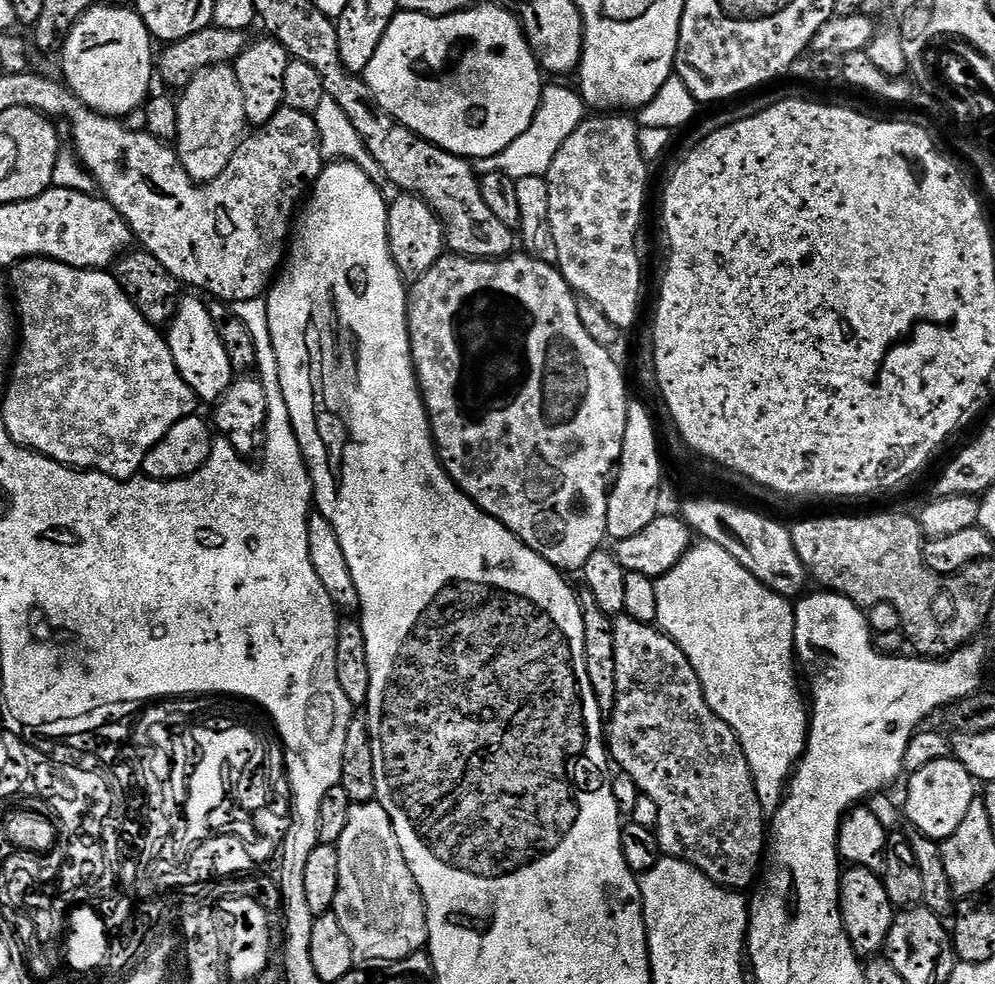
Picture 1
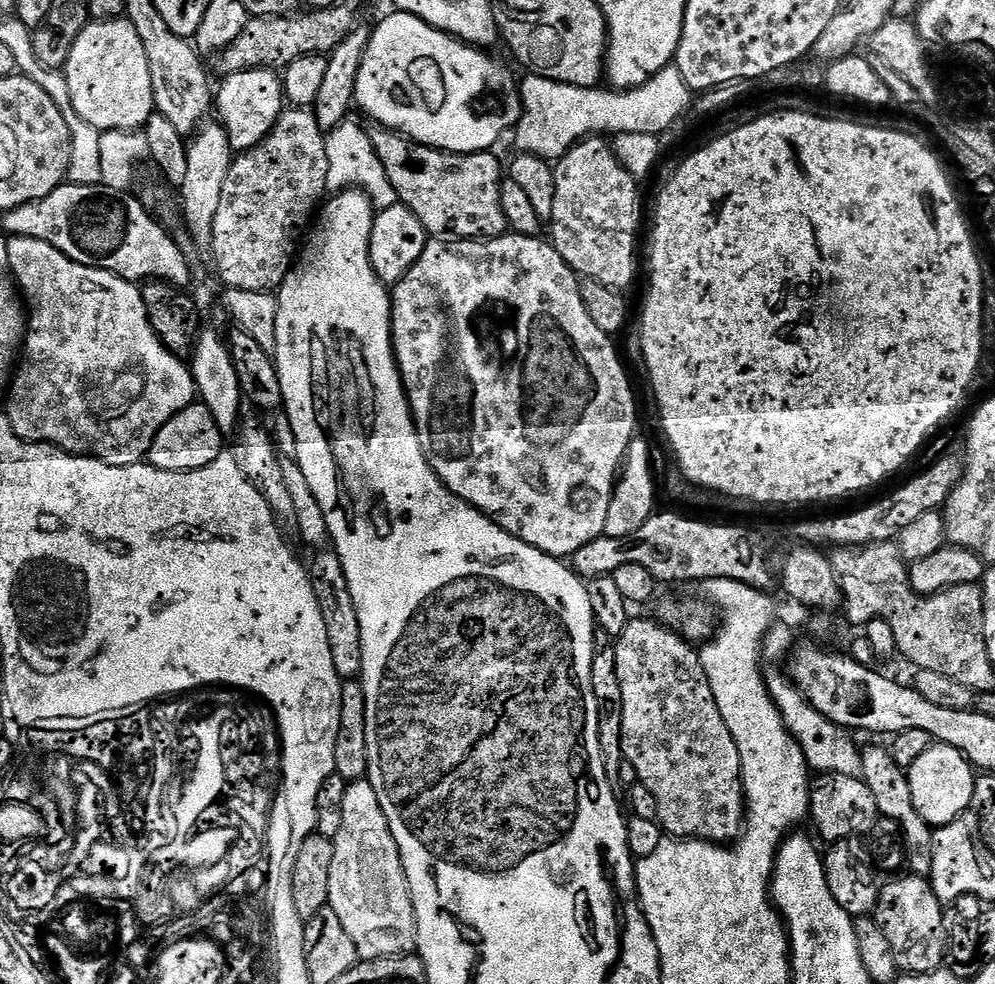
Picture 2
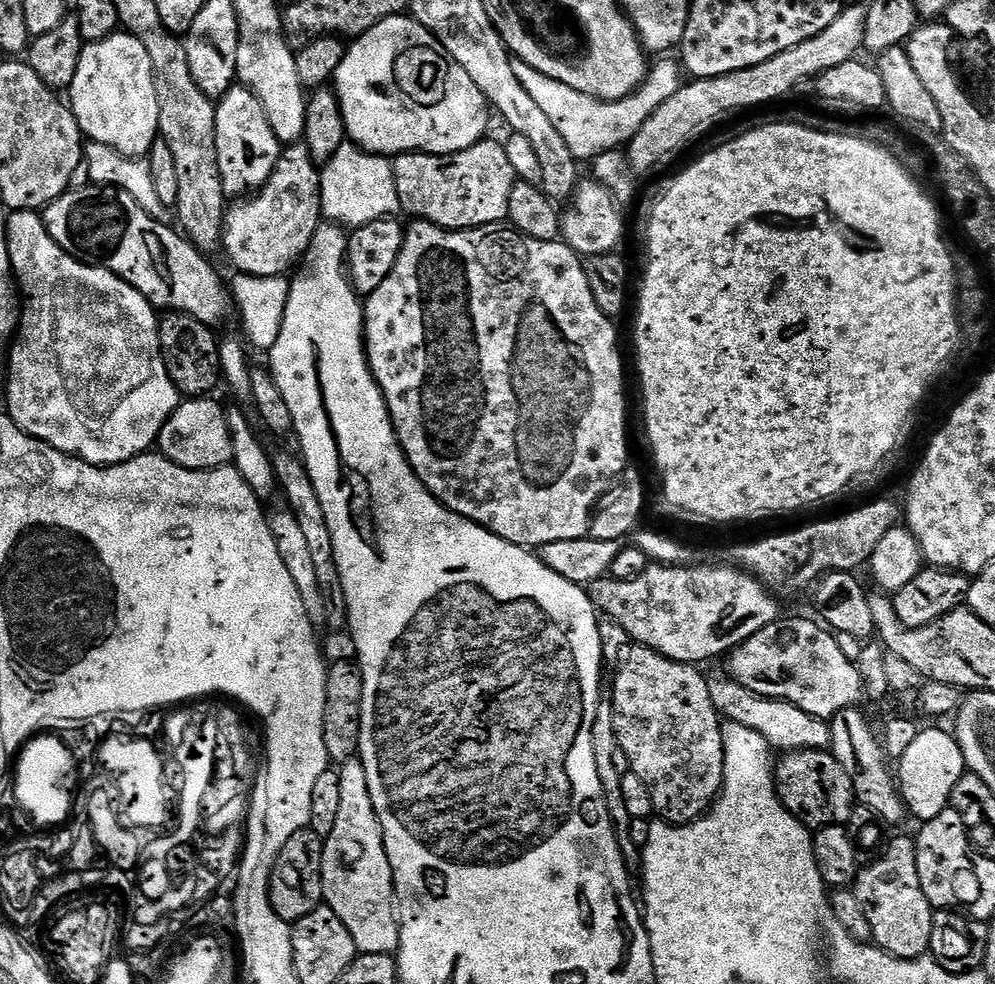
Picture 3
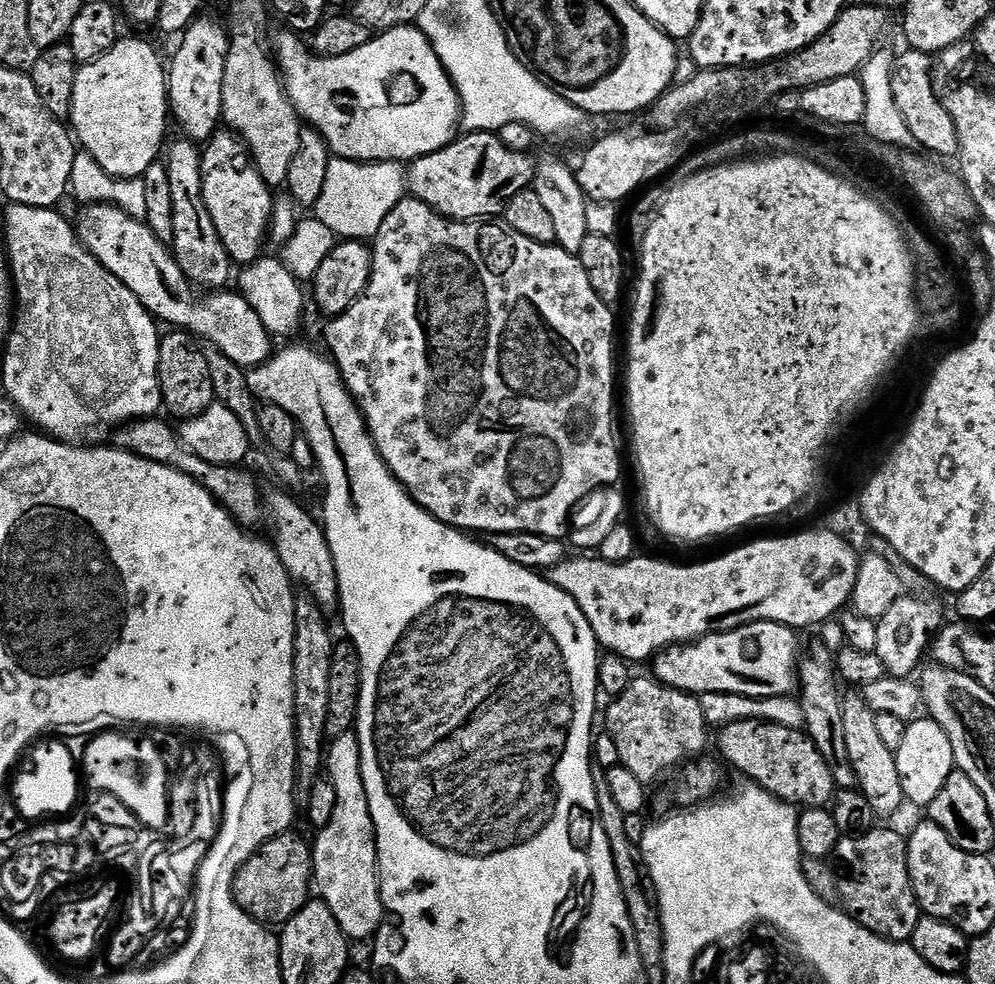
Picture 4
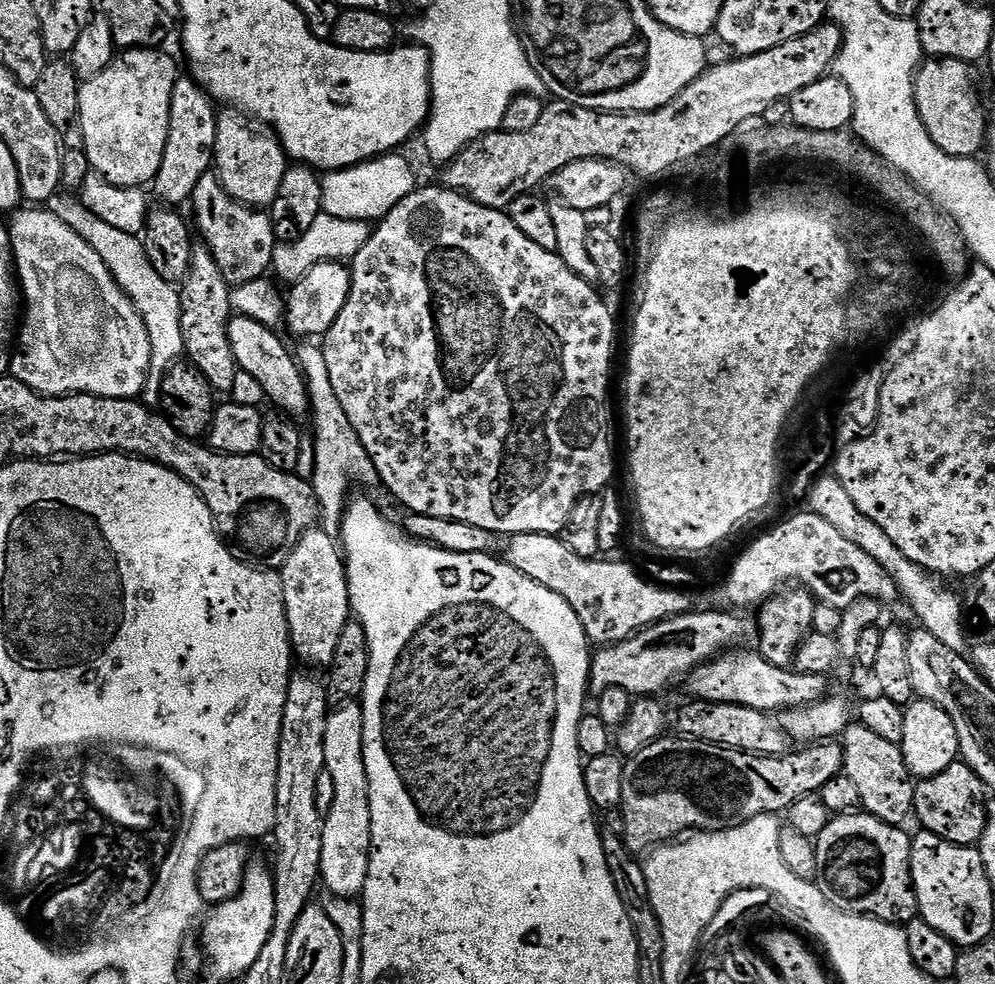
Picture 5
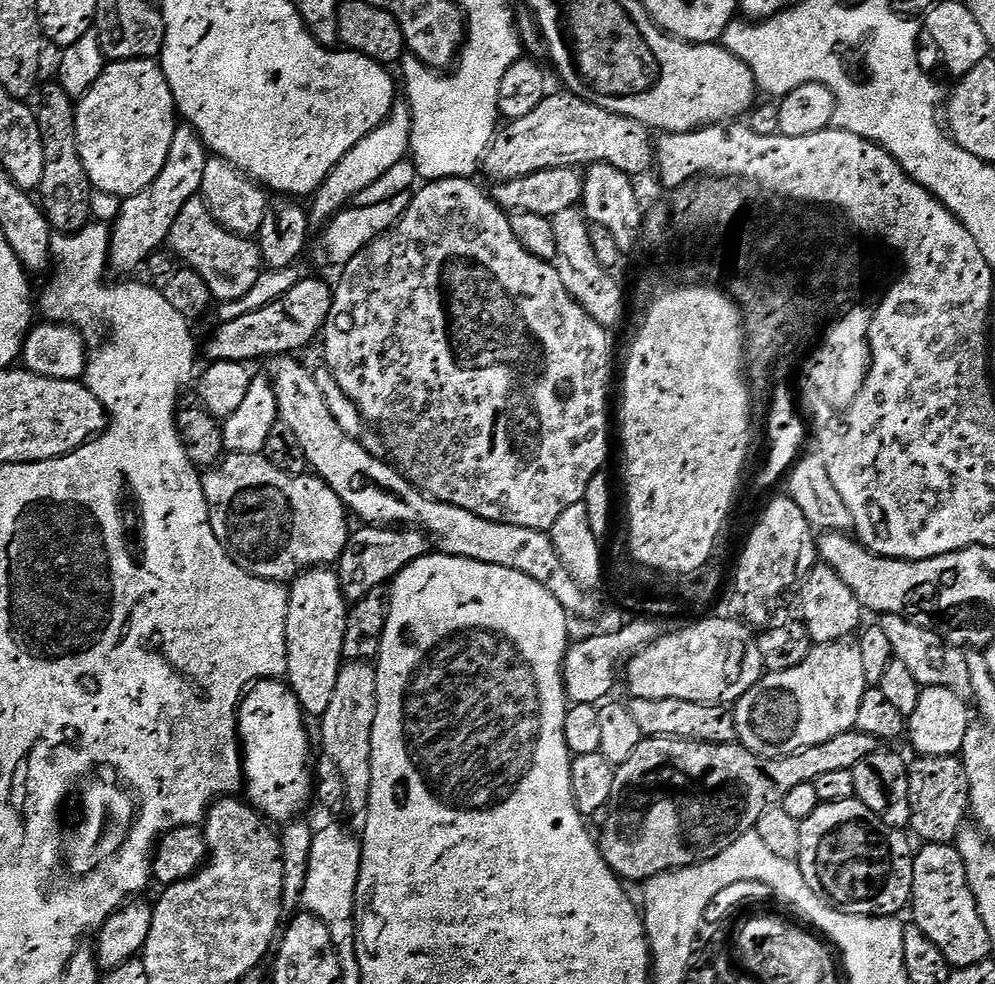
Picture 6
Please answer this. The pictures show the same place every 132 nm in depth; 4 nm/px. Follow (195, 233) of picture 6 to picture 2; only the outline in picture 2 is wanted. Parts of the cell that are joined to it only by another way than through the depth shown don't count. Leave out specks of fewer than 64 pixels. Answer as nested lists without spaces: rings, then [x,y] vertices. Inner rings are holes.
[[[255,68],[230,74],[219,83],[214,92],[214,108],[217,113],[220,111],[219,123],[226,130],[226,138],[230,138],[233,153],[249,152],[272,133],[280,116],[286,111],[281,77],[273,69]]]

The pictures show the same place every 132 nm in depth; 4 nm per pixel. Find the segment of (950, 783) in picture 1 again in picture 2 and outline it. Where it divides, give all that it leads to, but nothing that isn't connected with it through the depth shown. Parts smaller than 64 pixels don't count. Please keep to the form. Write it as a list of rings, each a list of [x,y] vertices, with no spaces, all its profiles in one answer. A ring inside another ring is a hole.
[[[933,743],[926,754],[922,754],[922,758],[918,758],[914,766],[907,769],[907,774],[910,794],[914,794],[914,806],[933,829],[954,822],[954,818],[971,809],[977,773],[957,748],[951,748],[949,744]]]

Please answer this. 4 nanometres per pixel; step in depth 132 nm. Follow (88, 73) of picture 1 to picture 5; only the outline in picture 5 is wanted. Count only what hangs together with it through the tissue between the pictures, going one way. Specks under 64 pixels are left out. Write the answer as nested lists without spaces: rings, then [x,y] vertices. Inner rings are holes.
[[[133,48],[117,55],[102,74],[80,85],[80,129],[84,153],[88,155],[91,171],[101,175],[116,187],[141,188],[151,185],[162,166],[166,138],[170,126],[170,98],[178,79],[176,64],[164,50]]]

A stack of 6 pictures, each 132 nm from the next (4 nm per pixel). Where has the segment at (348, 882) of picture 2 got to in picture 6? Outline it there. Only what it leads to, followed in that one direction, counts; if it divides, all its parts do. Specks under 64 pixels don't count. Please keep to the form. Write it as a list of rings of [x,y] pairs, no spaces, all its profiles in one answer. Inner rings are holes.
[[[348,662],[338,674],[338,686],[334,686],[334,696],[326,714],[319,721],[320,740],[324,743],[323,755],[334,760],[334,765],[344,783],[344,794],[347,803],[363,809],[368,802],[370,778],[370,738],[374,714],[376,713],[376,670],[368,662]]]

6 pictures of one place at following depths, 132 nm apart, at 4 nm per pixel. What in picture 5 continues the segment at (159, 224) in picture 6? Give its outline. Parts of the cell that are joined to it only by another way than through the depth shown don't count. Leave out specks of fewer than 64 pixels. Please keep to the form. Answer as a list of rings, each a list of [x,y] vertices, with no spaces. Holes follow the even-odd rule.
[[[191,78],[177,79],[170,98],[170,126],[162,166],[154,181],[154,189],[168,206],[187,205],[192,199],[194,186],[209,175],[214,164],[214,138],[218,108],[211,96]]]

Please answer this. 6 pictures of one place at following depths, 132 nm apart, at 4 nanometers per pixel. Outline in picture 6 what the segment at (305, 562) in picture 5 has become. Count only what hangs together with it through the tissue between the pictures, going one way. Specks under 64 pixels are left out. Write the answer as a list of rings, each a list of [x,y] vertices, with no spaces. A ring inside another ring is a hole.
[[[327,567],[302,573],[288,588],[286,683],[309,717],[322,718],[326,714],[326,706],[330,706],[330,698],[334,696],[334,686],[338,686],[349,611],[350,604],[344,599],[340,579]]]

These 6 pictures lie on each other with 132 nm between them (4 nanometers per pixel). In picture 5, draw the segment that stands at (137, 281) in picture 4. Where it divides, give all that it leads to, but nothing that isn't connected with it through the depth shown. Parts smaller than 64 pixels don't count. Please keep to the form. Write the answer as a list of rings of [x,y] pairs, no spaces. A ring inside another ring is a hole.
[[[233,315],[228,321],[228,334],[230,346],[234,350],[237,369],[254,377],[254,382],[262,386],[265,397],[277,404],[281,413],[292,418],[309,411],[308,387],[304,375],[297,364],[297,357],[279,340],[277,333],[267,326],[259,324],[254,318]]]

